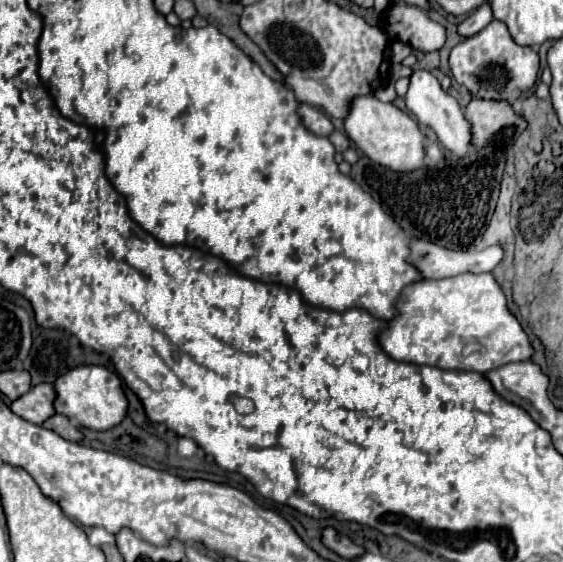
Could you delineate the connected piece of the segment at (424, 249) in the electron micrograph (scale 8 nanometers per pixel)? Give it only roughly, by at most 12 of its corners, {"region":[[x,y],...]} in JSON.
{"region":[[412,236],[408,264],[422,278],[492,272],[504,252],[456,252]]}

